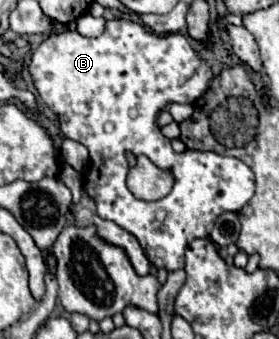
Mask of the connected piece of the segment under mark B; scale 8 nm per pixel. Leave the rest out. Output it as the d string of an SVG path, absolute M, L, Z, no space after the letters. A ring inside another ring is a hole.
M114 18L108 20L104 34L98 38L86 38L70 30L48 36L34 50L28 72L42 102L52 112L58 114L62 134L70 140L78 140L88 148L90 164L88 170L82 174L82 178L84 192L96 202L96 214L100 218L116 222L132 236L136 236L136 240L144 248L146 258L154 268L158 270L164 268L168 272L184 268L184 252L188 244L196 238L208 238L210 228L214 228L214 222L220 214L228 210L238 212L254 196L254 174L242 160L222 156L216 152L198 152L198 150L186 150L178 154L172 150L170 140L160 132L156 124L156 116L166 104L196 102L212 80L210 66L196 56L196 52L182 34L156 36L154 32L146 30L146 26L140 22L132 22L128 18ZM126 150L132 150L136 156L144 154L158 168L168 170L174 176L174 186L170 194L166 194L162 200L156 202L136 200L134 194L126 188L128 174L128 162L124 156ZM158 208L166 210L164 222L156 220Z

